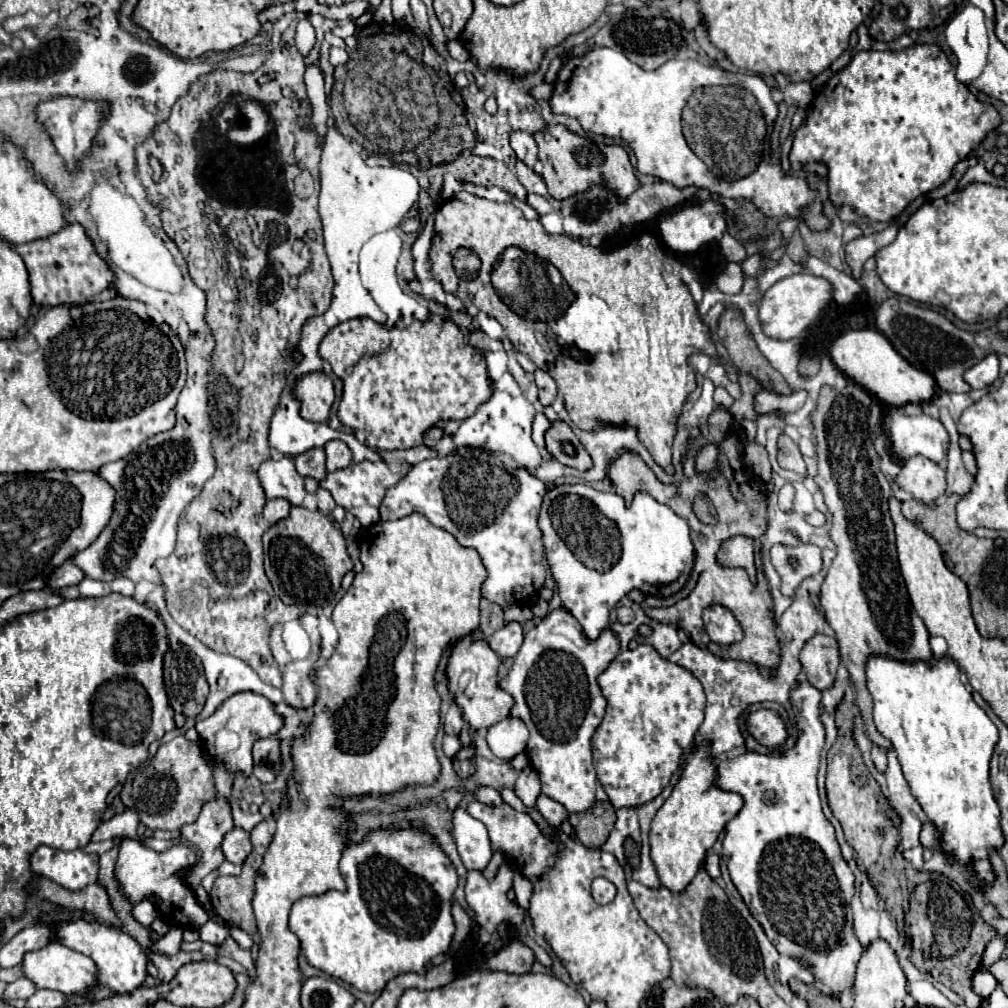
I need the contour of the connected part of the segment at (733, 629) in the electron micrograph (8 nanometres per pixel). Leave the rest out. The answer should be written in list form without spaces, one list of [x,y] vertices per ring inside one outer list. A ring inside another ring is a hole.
[[[712,605],[704,611],[704,623],[708,635],[730,635],[730,643],[742,639],[742,627],[732,619],[732,613],[720,605]]]

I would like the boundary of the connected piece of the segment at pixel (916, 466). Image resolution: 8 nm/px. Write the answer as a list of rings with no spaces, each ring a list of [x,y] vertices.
[[[916,455],[902,465],[900,475],[896,477],[900,489],[908,491],[914,499],[922,503],[934,503],[940,495],[946,493],[946,473],[938,463]]]

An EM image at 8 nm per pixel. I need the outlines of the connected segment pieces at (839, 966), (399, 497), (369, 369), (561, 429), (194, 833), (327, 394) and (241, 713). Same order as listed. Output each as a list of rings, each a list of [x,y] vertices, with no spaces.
[[[808,681],[792,689],[796,727],[802,729],[802,735],[794,749],[782,755],[758,755],[748,751],[734,759],[724,759],[716,765],[716,787],[722,791],[738,793],[744,799],[740,813],[724,829],[722,859],[728,865],[732,883],[742,895],[746,907],[762,925],[766,937],[778,949],[780,955],[788,955],[792,959],[802,961],[812,971],[816,983],[822,985],[828,995],[840,997],[842,991],[852,989],[856,963],[860,961],[864,947],[860,945],[854,933],[852,915],[848,911],[850,899],[856,893],[854,875],[840,853],[840,845],[836,841],[832,823],[822,813],[816,787],[820,751],[824,747],[824,725],[820,723],[820,697],[822,693]]]
[[[466,449],[446,457],[432,457],[416,463],[396,487],[388,489],[380,505],[380,519],[394,521],[412,513],[422,513],[432,525],[454,535],[462,547],[472,547],[480,553],[484,567],[488,569],[488,577],[482,585],[484,599],[500,605],[502,609],[512,605],[530,607],[534,599],[538,599],[546,579],[546,569],[540,563],[544,557],[542,531],[538,529],[538,513],[544,493],[544,483],[526,469],[508,471],[500,461],[486,455],[484,451]]]
[[[350,319],[346,323],[340,323],[336,325],[320,343],[320,357],[322,359],[360,359],[358,363],[354,363],[352,367],[346,363],[346,367],[338,369],[340,371],[340,377],[344,381],[344,395],[342,395],[342,401],[340,401],[340,407],[338,407],[338,417],[342,421],[342,425],[350,427],[356,435],[356,439],[360,439],[360,443],[372,447],[372,449],[380,449],[380,451],[394,451],[394,449],[408,449],[408,447],[416,447],[416,445],[422,445],[424,443],[424,435],[430,427],[434,427],[436,423],[440,421],[448,421],[448,419],[466,419],[468,415],[474,415],[476,407],[480,403],[484,403],[484,399],[488,399],[488,395],[492,393],[492,385],[490,385],[490,379],[486,375],[486,361],[484,361],[484,355],[466,345],[464,343],[464,335],[462,331],[456,327],[456,323],[452,321],[442,321],[442,323],[434,323],[432,319],[426,321],[426,323],[420,323],[420,321],[414,321],[412,325],[404,327],[404,329],[398,329],[398,327],[392,327],[392,329],[386,329],[384,325],[378,325],[378,323],[372,323],[372,319]]]
[[[556,421],[546,433],[546,449],[562,465],[574,467],[578,471],[592,469],[592,459],[588,451],[582,447],[572,429],[562,421]]]
[[[216,797],[208,801],[202,807],[198,819],[182,827],[182,835],[190,839],[194,845],[198,845],[198,849],[202,851],[202,859],[196,861],[186,875],[192,887],[198,887],[210,871],[222,865],[222,861],[226,859],[222,853],[222,839],[232,827],[234,823],[232,823],[230,803],[224,797]]]
[[[326,373],[304,375],[304,379],[300,379],[300,387],[296,387],[296,395],[300,395],[302,417],[306,421],[328,423],[334,403],[334,385]]]
[[[240,693],[232,695],[232,699],[224,701],[224,705],[210,715],[204,721],[196,723],[196,729],[200,737],[206,743],[208,753],[220,757],[228,769],[234,773],[250,775],[252,773],[252,743],[260,737],[272,737],[278,733],[278,729],[284,725],[284,719],[274,711],[274,705],[268,703],[262,695],[252,695],[252,693]]]

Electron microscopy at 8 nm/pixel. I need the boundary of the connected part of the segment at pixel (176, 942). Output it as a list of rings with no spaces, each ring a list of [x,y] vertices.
[[[173,926],[169,932],[159,939],[159,952],[168,956],[176,954],[183,942],[184,929],[182,927]]]

